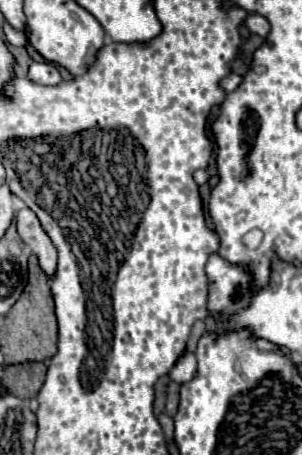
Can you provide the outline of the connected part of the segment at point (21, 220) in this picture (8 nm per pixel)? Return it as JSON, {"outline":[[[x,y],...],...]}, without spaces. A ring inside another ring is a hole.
{"outline":[[[22,208],[16,216],[16,228],[22,242],[30,246],[30,250],[38,256],[40,268],[52,280],[56,274],[56,248],[50,242],[48,234],[42,230],[36,214],[30,208]]]}

